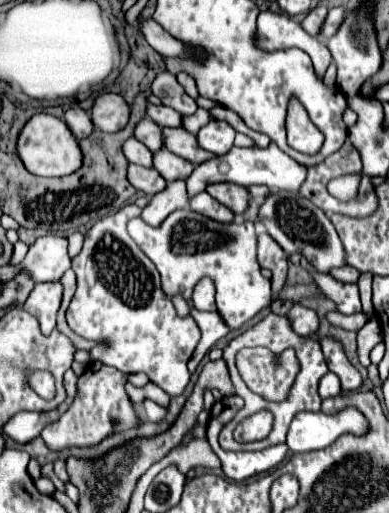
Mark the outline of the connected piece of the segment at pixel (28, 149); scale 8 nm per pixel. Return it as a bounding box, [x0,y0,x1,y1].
[17,113,81,177]

